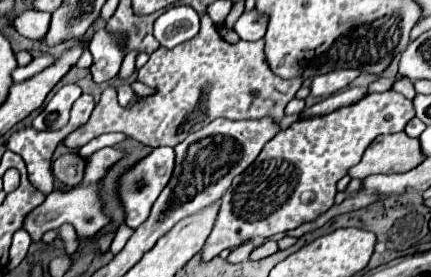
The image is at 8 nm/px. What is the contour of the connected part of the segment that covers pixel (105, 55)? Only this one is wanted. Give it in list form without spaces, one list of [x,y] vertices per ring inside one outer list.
[[[107,28],[95,32],[89,50],[95,58],[90,71],[96,83],[108,81],[118,75],[125,56],[123,46],[125,46],[123,34],[111,34]]]

